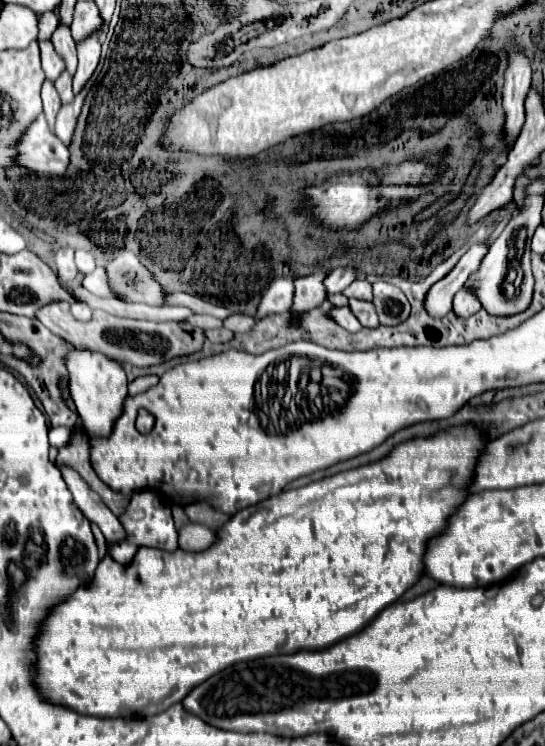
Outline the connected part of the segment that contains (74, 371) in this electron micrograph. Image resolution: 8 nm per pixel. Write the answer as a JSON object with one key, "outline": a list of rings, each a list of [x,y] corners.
{"outline":[[[78,347],[68,355],[68,371],[70,371],[70,395],[76,403],[78,417],[82,421],[82,431],[88,437],[108,437],[116,419],[124,411],[124,399],[128,395],[128,381],[124,369],[110,357]]]}

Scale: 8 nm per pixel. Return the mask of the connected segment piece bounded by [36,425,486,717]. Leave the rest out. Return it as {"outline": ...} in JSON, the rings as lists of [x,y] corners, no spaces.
{"outline":[[[474,425],[452,427],[428,439],[412,439],[412,441],[400,443],[392,449],[388,457],[376,463],[336,473],[332,477],[322,479],[322,483],[314,481],[300,489],[282,491],[270,499],[264,499],[252,507],[238,511],[228,523],[220,527],[218,543],[212,545],[208,551],[186,553],[182,549],[176,549],[174,553],[168,553],[160,549],[142,547],[136,553],[136,557],[132,559],[132,563],[128,563],[126,567],[118,565],[116,561],[110,559],[110,555],[106,555],[100,561],[92,583],[78,587],[76,593],[68,597],[68,601],[56,607],[52,615],[46,619],[42,635],[38,635],[36,639],[36,653],[38,653],[36,683],[42,695],[52,703],[66,705],[82,715],[148,717],[148,715],[166,711],[172,703],[180,703],[200,681],[206,681],[208,677],[220,673],[222,669],[238,661],[260,659],[268,655],[288,655],[288,653],[298,653],[298,651],[318,651],[318,649],[326,649],[362,631],[382,609],[394,603],[408,587],[412,587],[422,577],[422,559],[424,559],[428,539],[444,531],[448,517],[466,499],[468,495],[466,487],[472,479],[472,473],[474,473],[472,469],[484,445],[486,445],[486,439]]]}

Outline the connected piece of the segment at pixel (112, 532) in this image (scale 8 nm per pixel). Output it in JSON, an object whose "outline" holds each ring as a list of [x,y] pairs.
{"outline":[[[68,467],[62,469],[62,477],[64,477],[68,489],[70,489],[72,495],[74,495],[74,503],[78,505],[78,509],[86,515],[88,521],[92,521],[92,523],[96,523],[96,525],[100,527],[100,531],[104,537],[106,537],[106,541],[108,541],[108,543],[122,541],[122,539],[126,537],[126,533],[124,533],[122,525],[120,525],[118,517],[116,517],[116,515],[104,505],[104,501],[84,483],[84,479],[82,479],[76,471],[72,471],[72,469],[68,469]]]}

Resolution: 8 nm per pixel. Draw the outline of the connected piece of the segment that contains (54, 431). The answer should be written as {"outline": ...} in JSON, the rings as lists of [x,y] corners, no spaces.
{"outline":[[[50,427],[48,432],[49,443],[56,449],[62,449],[62,447],[66,447],[70,443],[72,433],[74,433],[74,427]]]}

